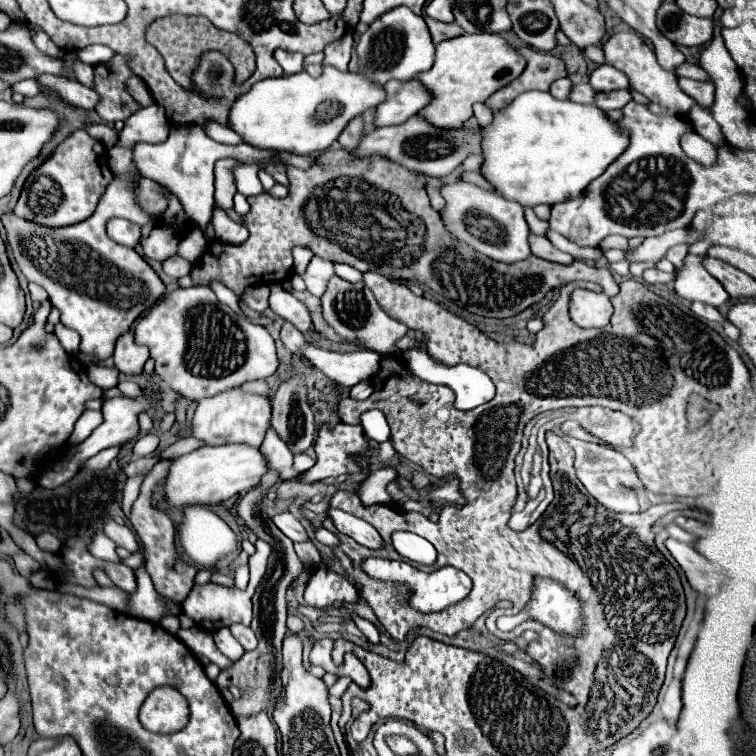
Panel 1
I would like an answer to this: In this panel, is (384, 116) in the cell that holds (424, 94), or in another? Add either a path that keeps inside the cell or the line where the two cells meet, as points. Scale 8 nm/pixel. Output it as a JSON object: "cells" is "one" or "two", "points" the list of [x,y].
{"cells":"one","points":[[404,108]]}

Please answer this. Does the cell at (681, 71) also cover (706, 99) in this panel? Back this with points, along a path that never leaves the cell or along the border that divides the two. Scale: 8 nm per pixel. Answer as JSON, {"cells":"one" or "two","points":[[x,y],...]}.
{"cells":"two","points":[[677,78],[691,78],[692,80],[700,80],[701,82],[712,82]]}

